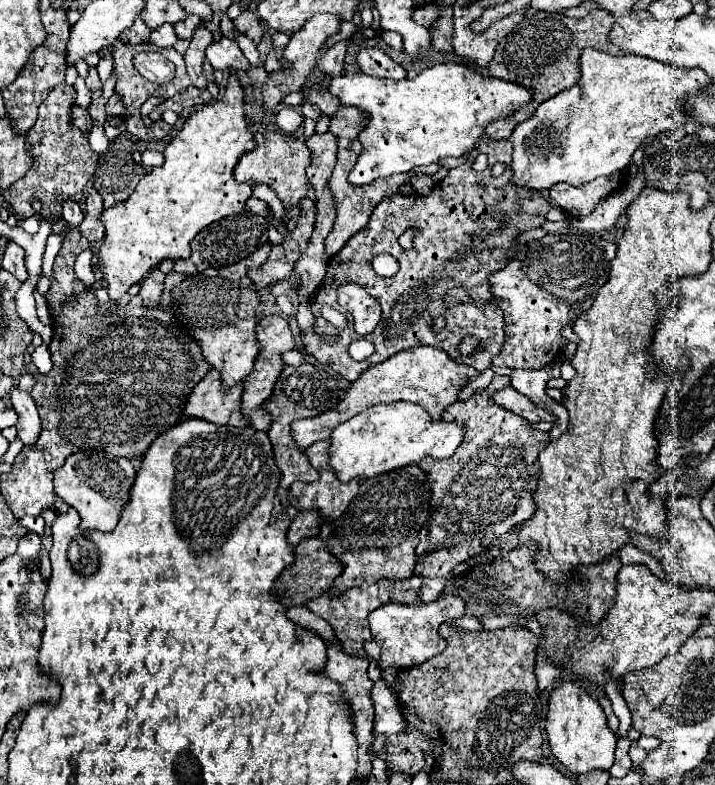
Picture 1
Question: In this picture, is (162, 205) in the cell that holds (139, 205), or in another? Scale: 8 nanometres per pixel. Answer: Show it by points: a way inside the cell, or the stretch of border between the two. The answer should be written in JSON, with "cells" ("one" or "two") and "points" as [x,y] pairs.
{"cells":"one","points":[[150,202]]}

